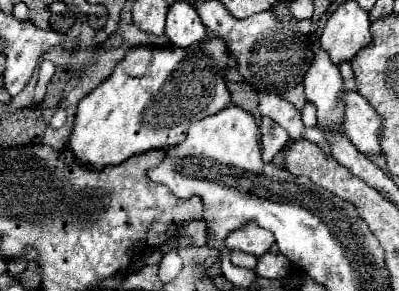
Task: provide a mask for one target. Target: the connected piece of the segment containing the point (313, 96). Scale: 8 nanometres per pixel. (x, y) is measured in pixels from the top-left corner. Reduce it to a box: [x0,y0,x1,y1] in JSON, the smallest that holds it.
[303,51,343,131]

